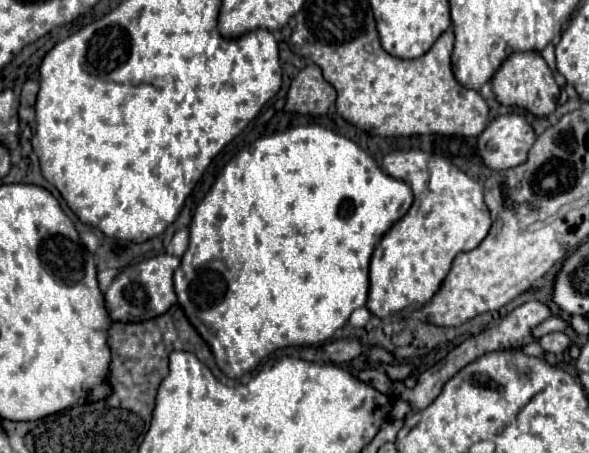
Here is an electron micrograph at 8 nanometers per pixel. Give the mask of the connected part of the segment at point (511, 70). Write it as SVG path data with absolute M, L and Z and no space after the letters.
M517 51L511 53L497 73L491 79L493 91L497 95L497 101L503 105L515 105L531 111L537 117L547 117L555 111L557 99L559 99L559 85L553 79L553 71L547 67L545 59L537 51Z

